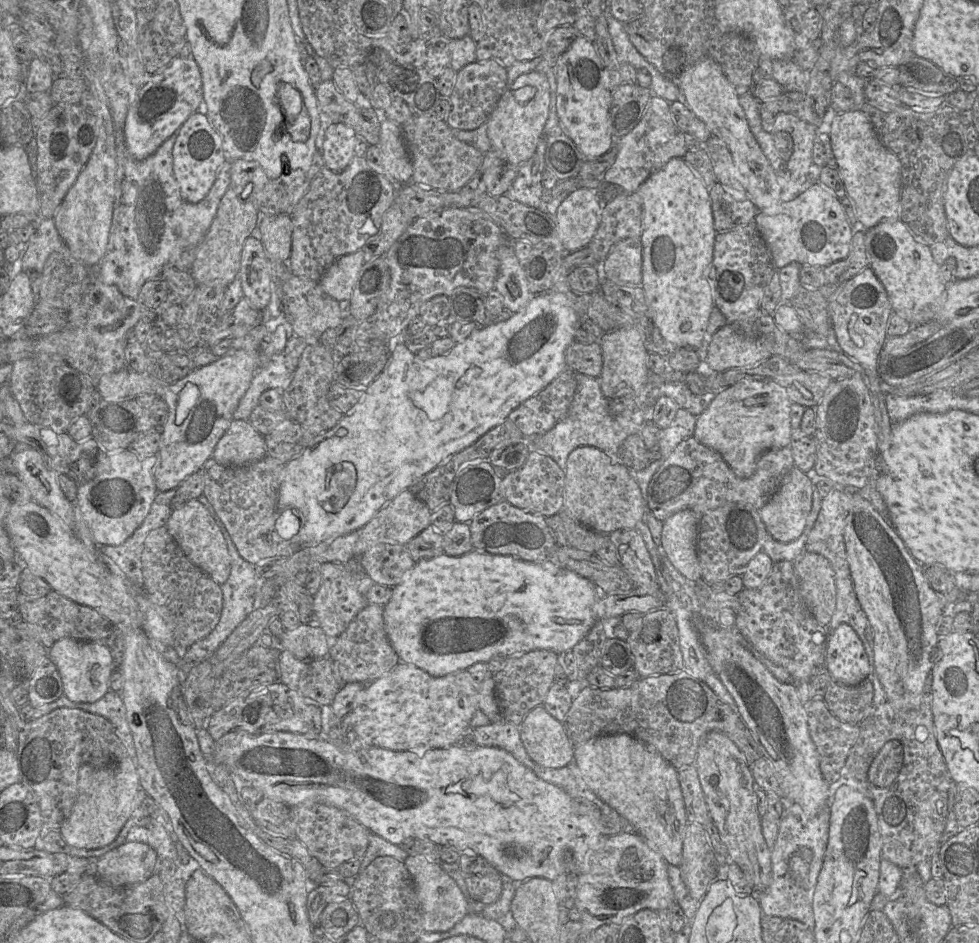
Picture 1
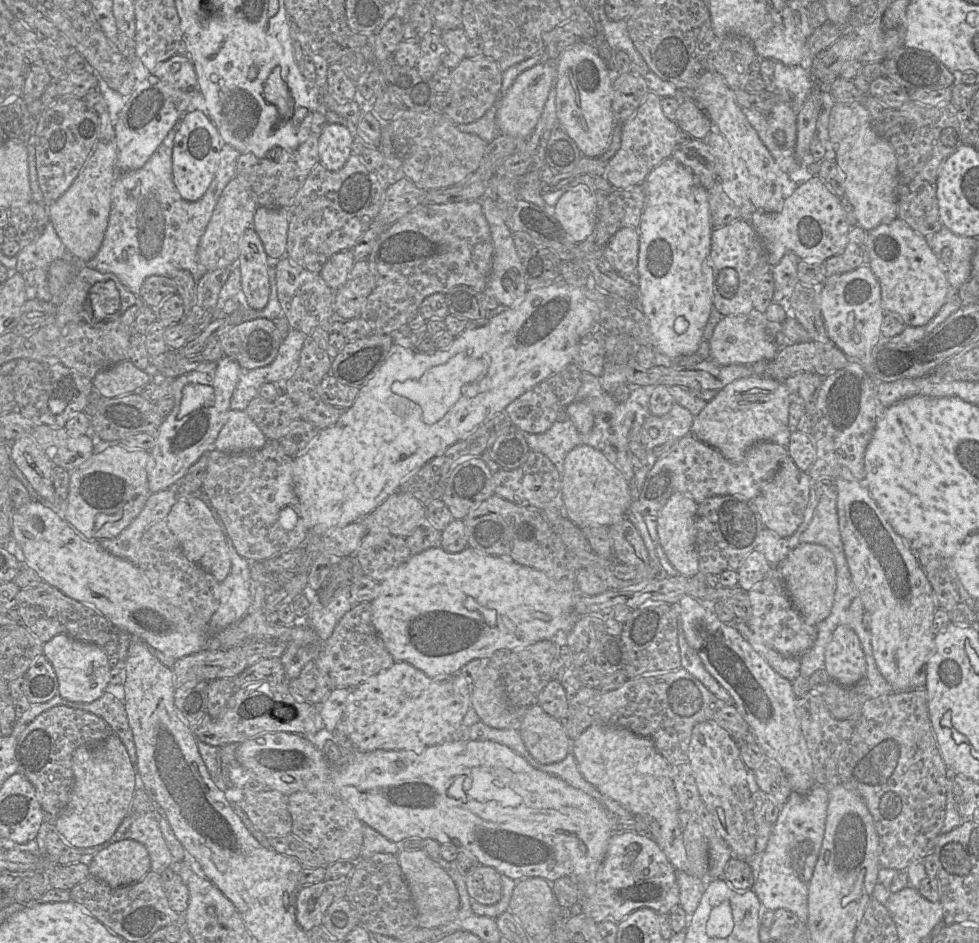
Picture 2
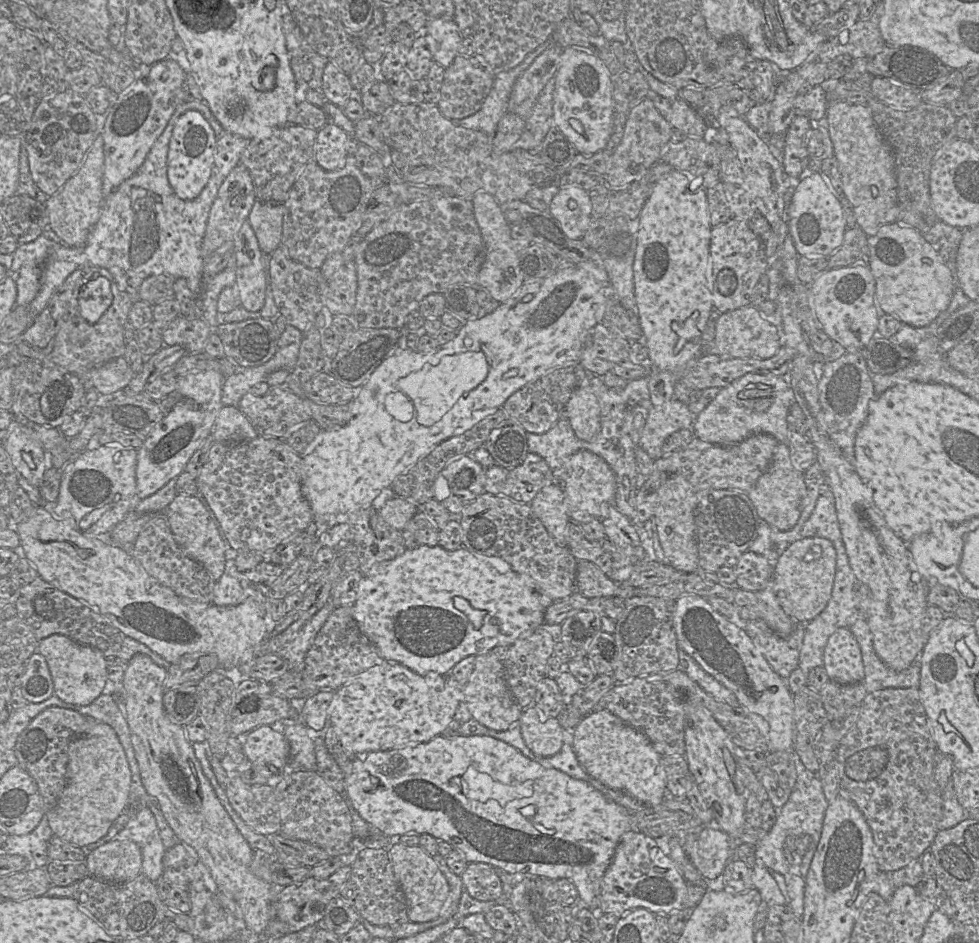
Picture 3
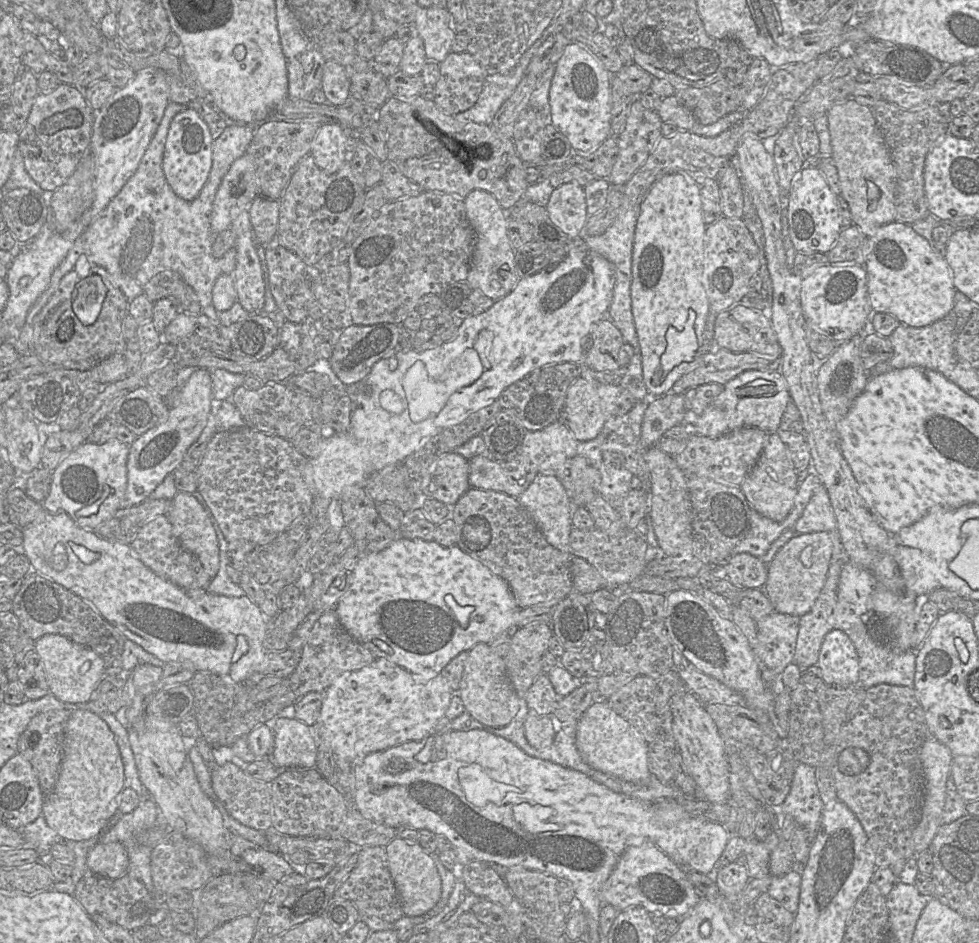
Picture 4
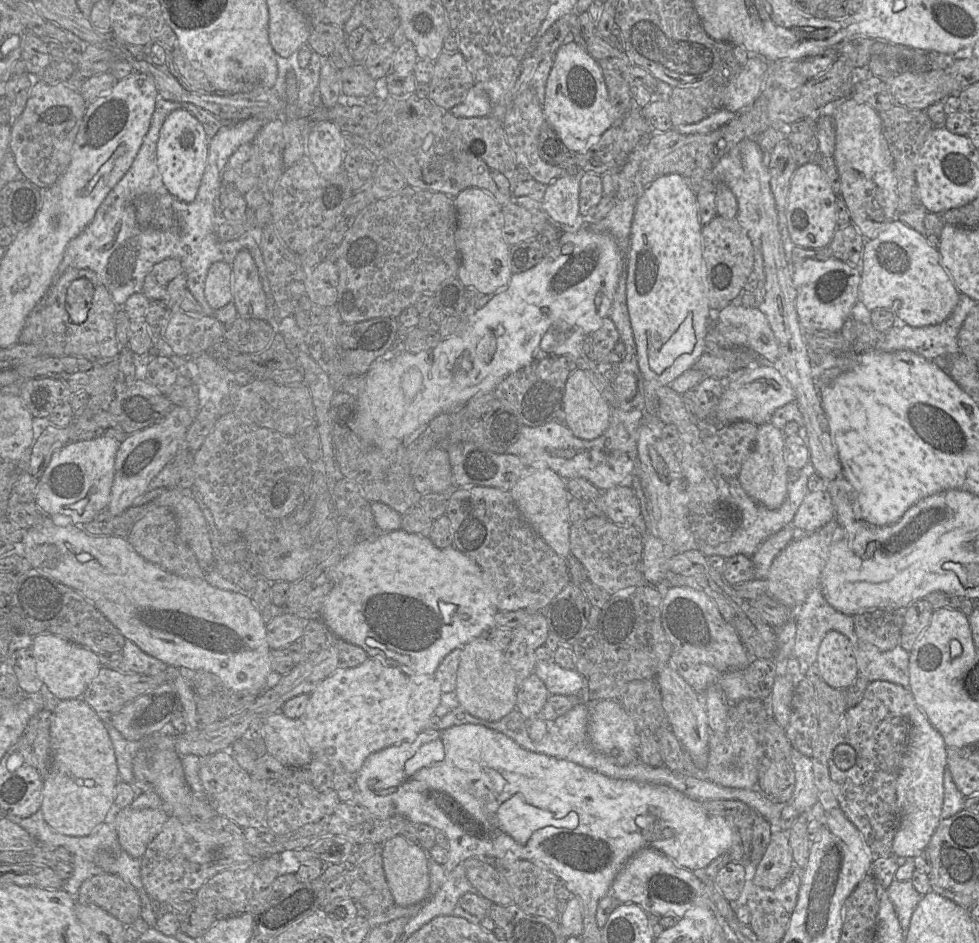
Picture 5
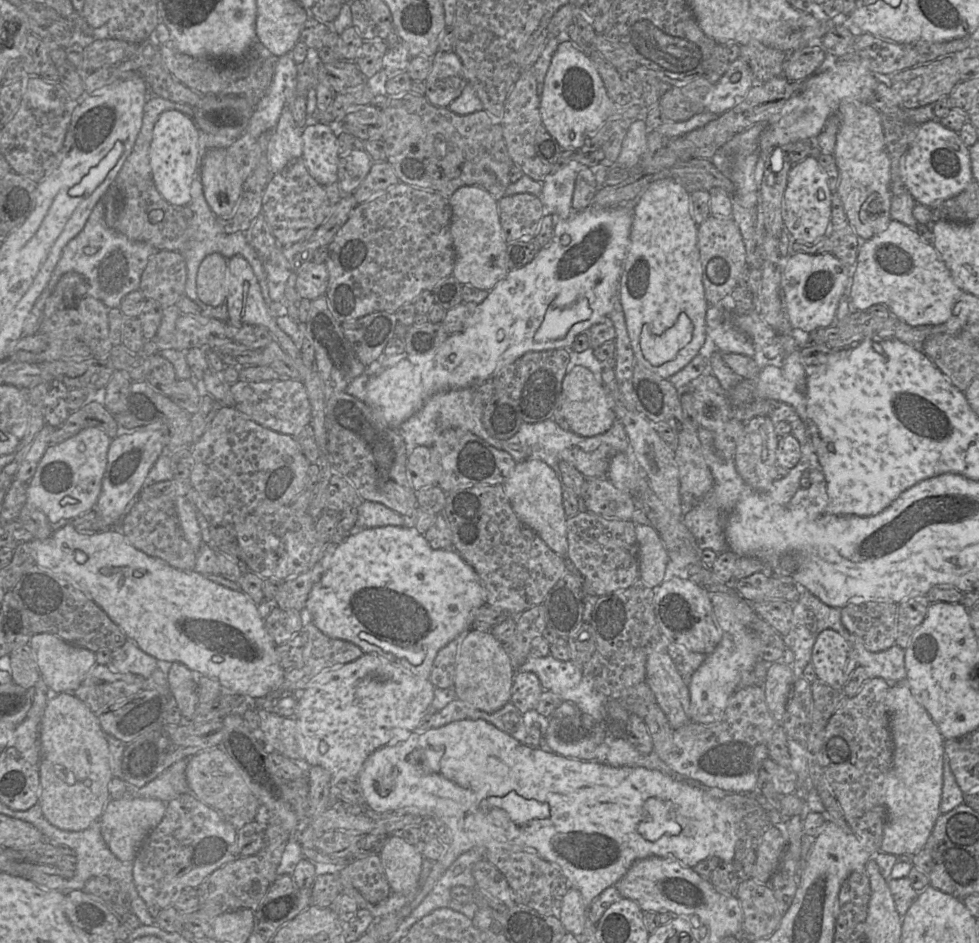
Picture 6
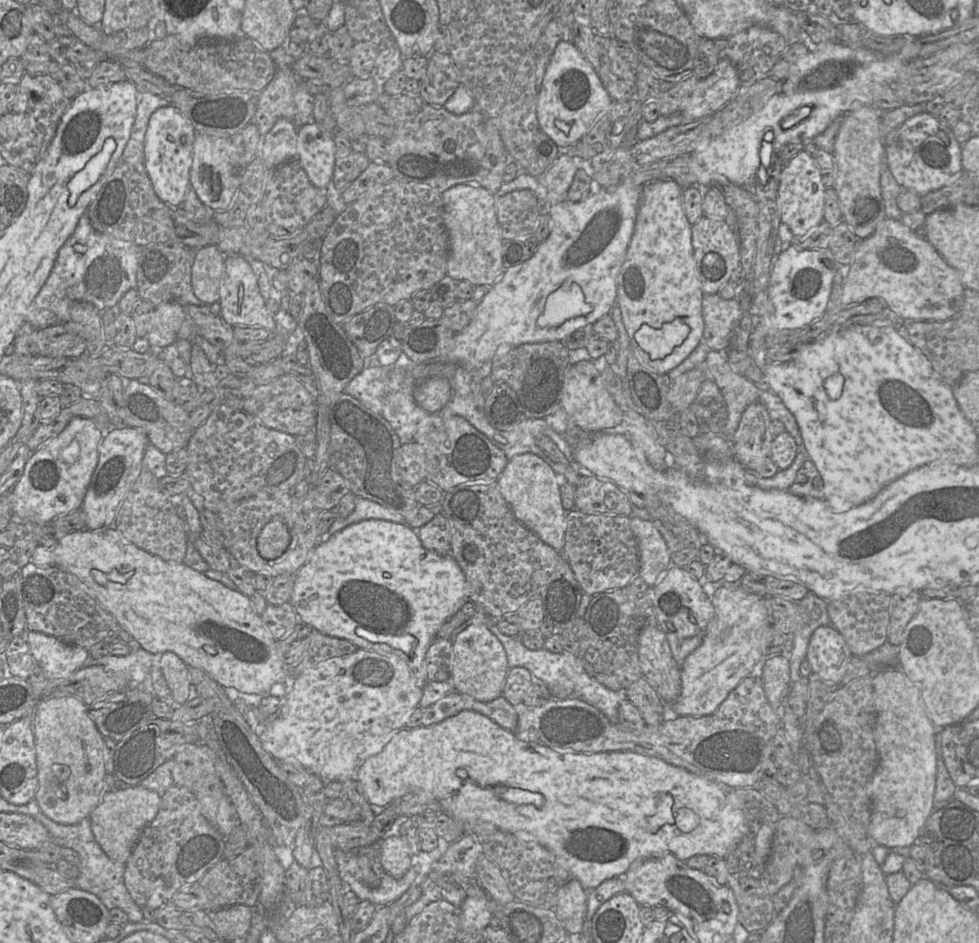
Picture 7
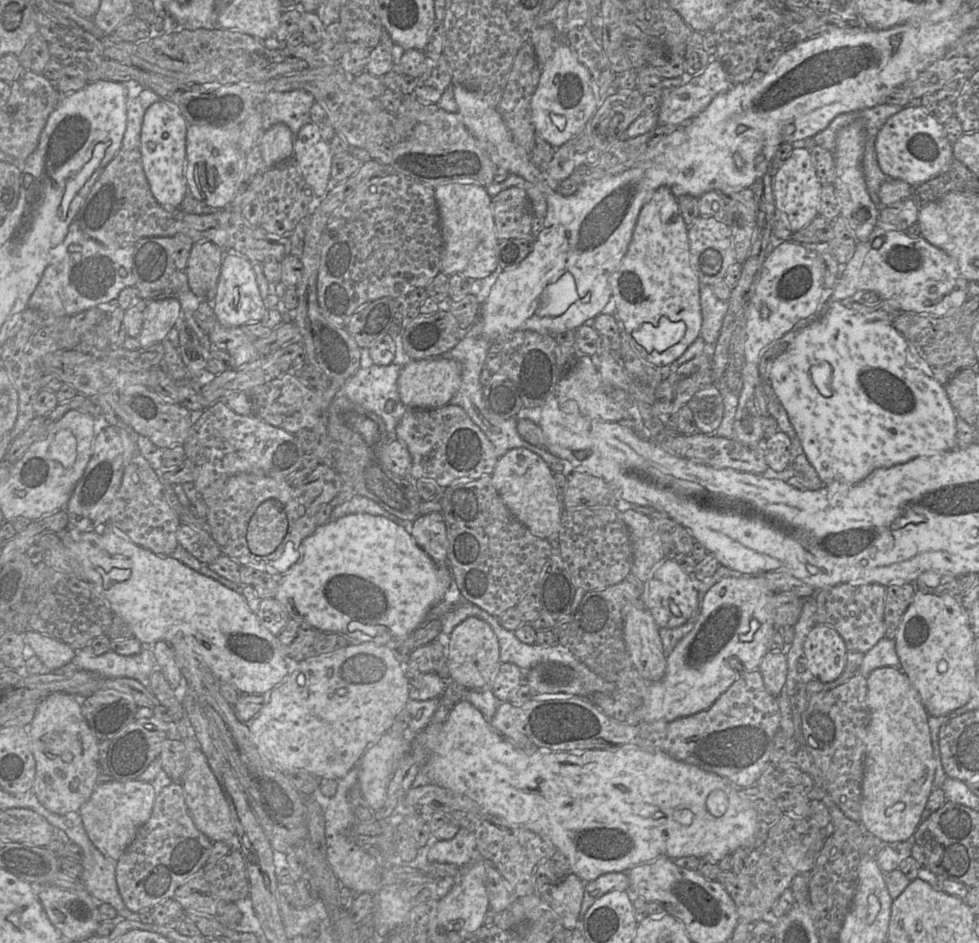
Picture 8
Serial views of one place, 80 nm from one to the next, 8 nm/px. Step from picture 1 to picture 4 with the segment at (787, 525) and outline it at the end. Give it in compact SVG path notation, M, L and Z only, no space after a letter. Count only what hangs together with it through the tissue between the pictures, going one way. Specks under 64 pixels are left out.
M778 433L768 434L763 452L740 487L752 509L770 520L782 522L793 508L799 482L797 471L789 459L786 444Z

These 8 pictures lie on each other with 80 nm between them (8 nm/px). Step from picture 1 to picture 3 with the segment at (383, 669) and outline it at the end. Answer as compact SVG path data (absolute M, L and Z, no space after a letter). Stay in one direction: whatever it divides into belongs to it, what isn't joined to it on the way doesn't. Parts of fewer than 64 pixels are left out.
M352 606L336 607L308 650L302 672L313 691L336 691L358 674L386 662L372 642L359 630Z

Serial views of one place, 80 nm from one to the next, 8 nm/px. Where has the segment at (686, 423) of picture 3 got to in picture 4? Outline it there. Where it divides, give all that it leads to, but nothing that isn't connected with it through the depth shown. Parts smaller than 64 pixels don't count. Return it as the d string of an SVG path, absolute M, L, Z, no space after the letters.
M670 392L664 396L652 398L642 423L643 454L646 449L658 446L667 430L683 424L687 419L688 411L683 394Z

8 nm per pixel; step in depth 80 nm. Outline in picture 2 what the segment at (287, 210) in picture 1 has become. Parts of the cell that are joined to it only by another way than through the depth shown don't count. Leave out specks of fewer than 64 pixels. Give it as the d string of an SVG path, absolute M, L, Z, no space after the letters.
M310 133L308 139L296 150L288 152L286 150L272 150L265 158L257 158L254 154L241 154L237 161L236 177L244 181L254 194L258 206L266 208L286 208L288 209L294 201L294 198L306 181L312 168L319 163L319 145L320 134Z

